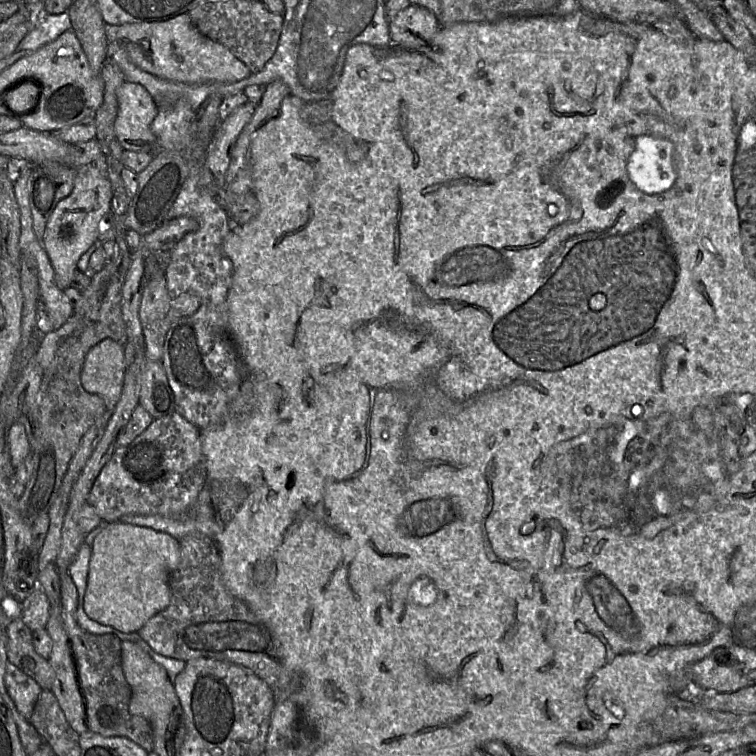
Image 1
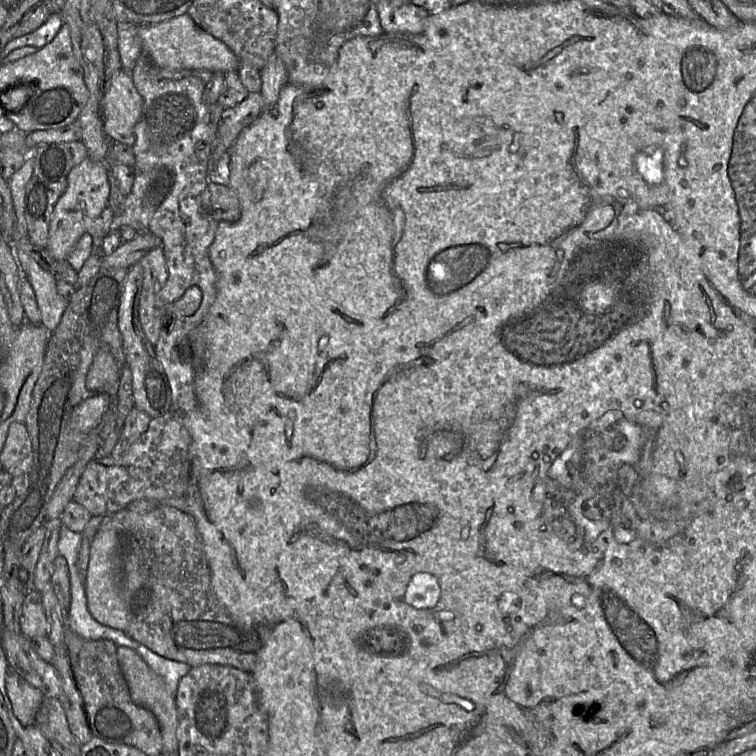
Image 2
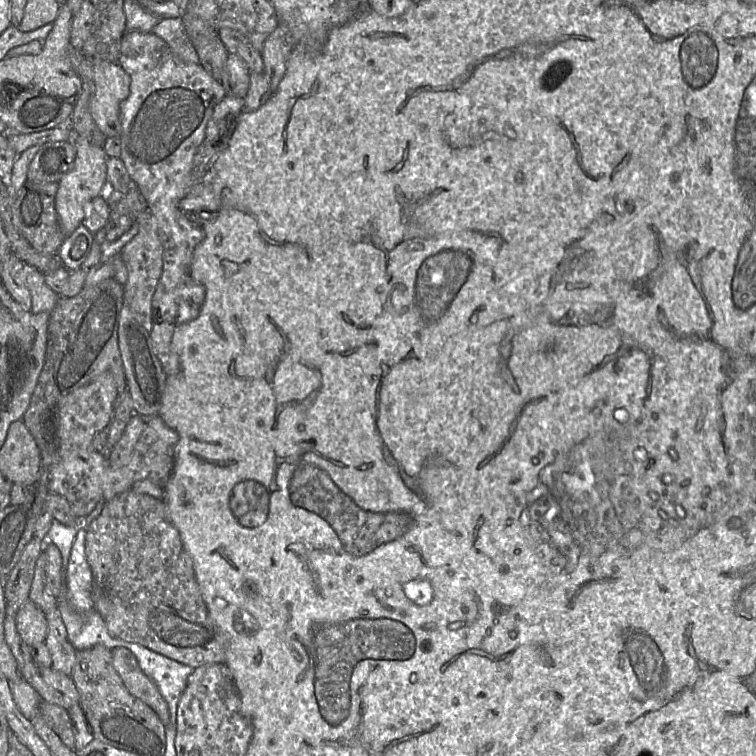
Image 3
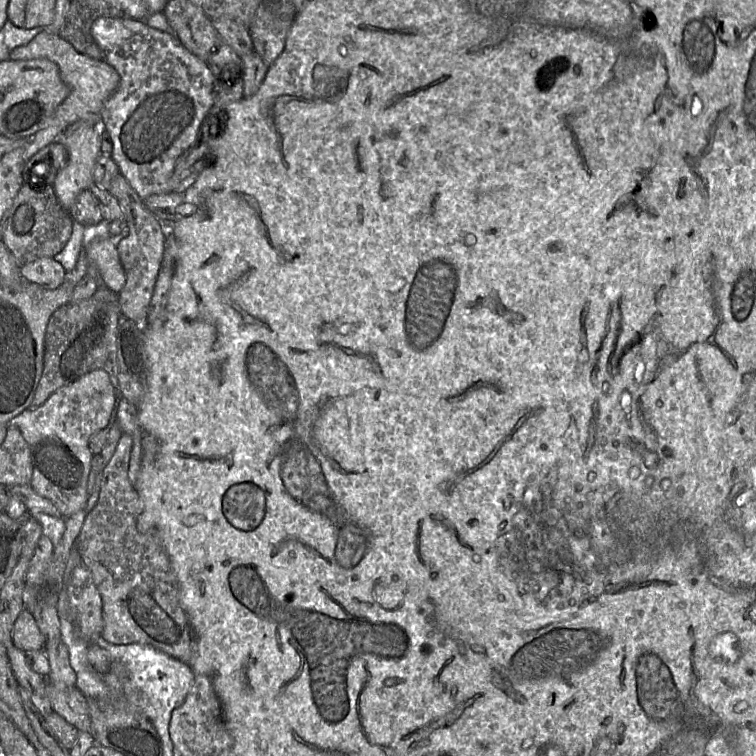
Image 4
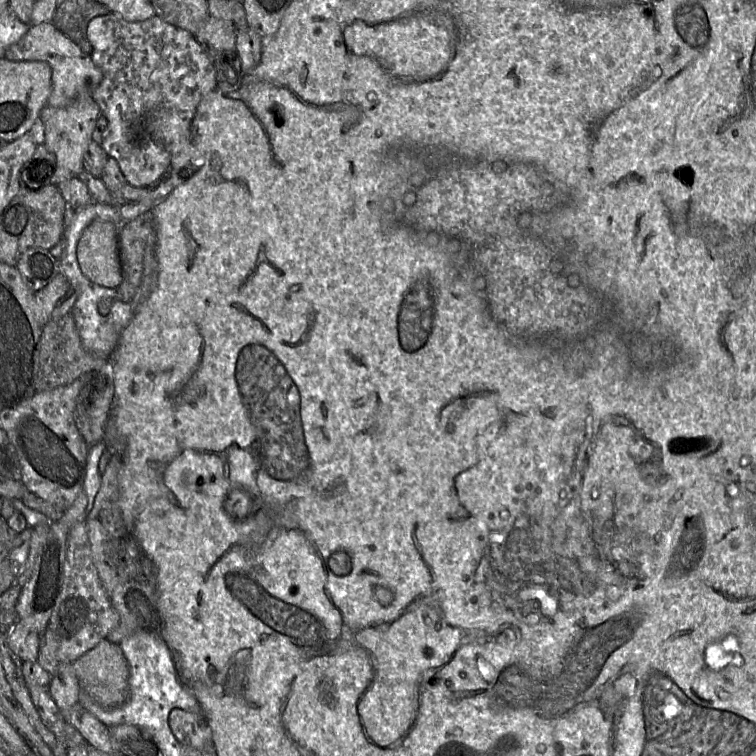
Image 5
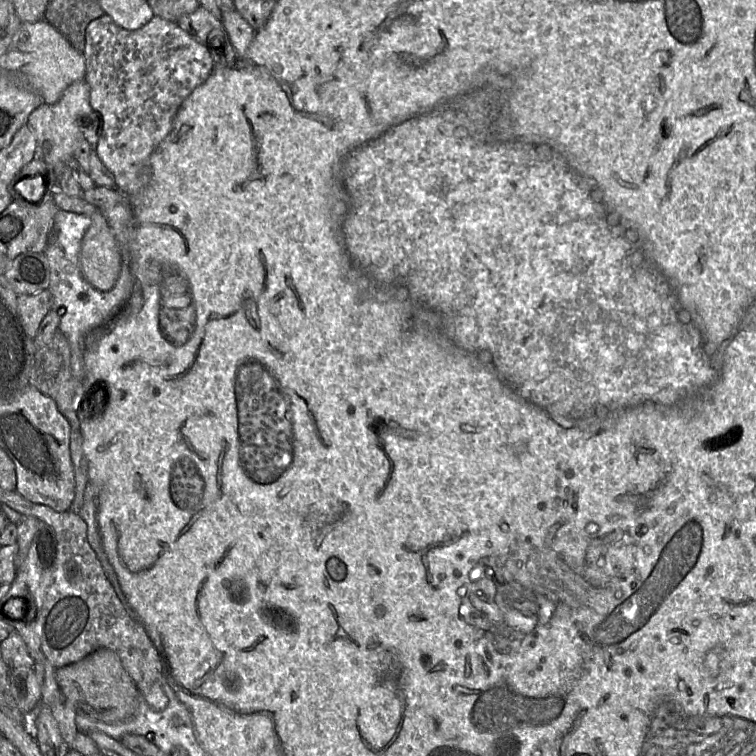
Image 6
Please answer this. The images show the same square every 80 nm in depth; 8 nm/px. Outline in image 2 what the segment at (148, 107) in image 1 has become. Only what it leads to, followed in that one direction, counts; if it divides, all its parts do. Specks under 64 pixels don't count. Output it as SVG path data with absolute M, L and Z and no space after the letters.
M121 69L110 81L101 101L103 130L112 142L120 142L129 147L135 143L134 127L143 109L143 98L137 91L128 72Z

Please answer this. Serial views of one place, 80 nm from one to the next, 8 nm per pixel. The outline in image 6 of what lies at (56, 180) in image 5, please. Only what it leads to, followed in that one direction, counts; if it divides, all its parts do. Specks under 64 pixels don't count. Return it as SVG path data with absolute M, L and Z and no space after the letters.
M85 79L72 83L54 104L41 103L28 118L38 146L43 151L45 162L49 166L59 163L72 163L74 152L84 139L79 122L94 110L90 105L90 88Z

